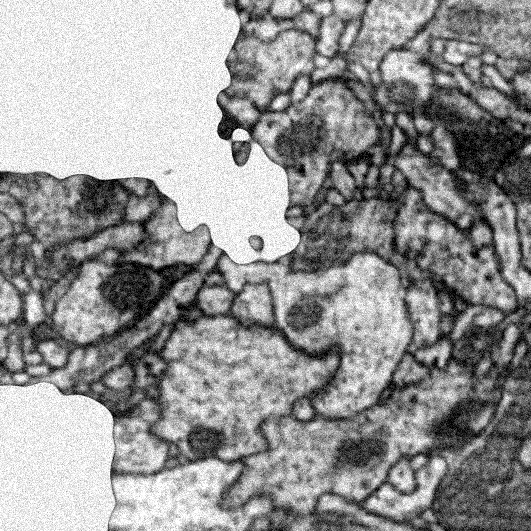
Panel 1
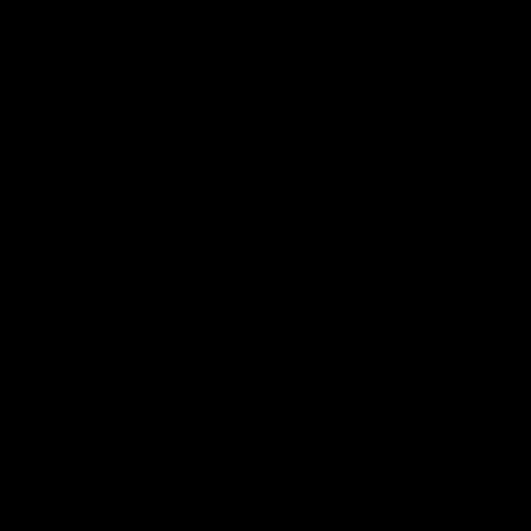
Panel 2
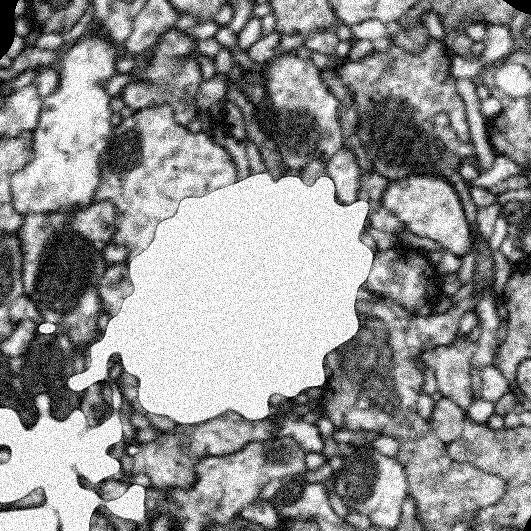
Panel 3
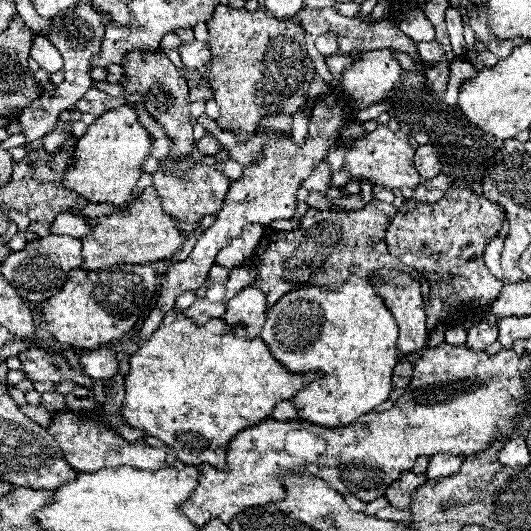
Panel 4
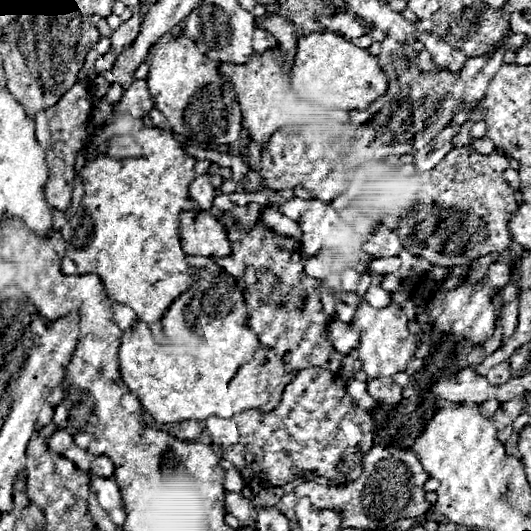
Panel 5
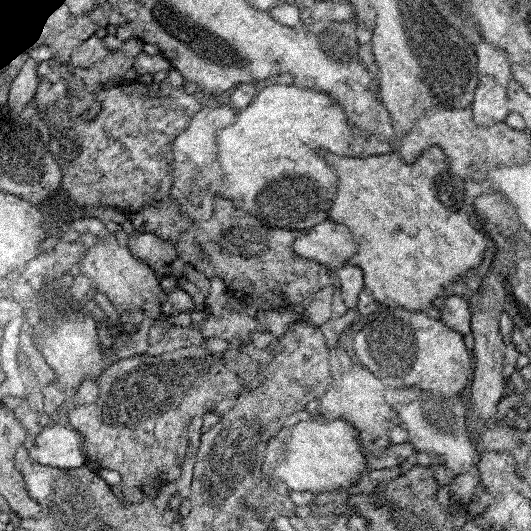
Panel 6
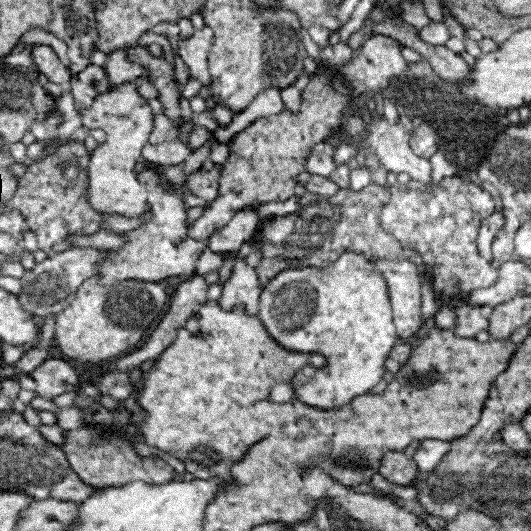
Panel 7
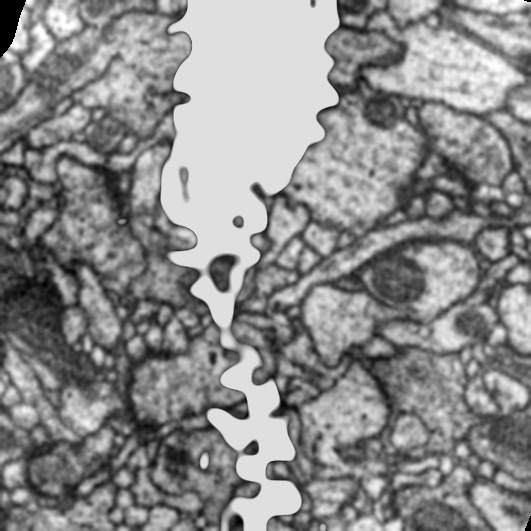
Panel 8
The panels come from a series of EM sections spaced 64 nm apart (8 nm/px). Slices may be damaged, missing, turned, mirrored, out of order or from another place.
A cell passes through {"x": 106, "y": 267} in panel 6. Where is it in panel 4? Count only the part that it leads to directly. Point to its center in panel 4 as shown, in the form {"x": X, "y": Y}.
{"x": 385, "y": 157}

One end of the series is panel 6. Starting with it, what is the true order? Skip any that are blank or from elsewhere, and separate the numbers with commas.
6, 5, 4, 7, 8, 1, 3

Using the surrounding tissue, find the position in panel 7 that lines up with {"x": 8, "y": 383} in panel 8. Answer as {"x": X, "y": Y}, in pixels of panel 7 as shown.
{"x": 469, "y": 58}

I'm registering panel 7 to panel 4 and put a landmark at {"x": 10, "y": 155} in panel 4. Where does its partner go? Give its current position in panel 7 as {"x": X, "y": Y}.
{"x": 17, "y": 171}

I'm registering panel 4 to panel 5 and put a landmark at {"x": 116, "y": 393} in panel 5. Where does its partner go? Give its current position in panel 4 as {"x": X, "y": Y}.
{"x": 352, "y": 437}

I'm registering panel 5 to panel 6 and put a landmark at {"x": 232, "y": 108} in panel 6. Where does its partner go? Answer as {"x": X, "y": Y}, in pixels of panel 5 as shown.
{"x": 202, "y": 425}

